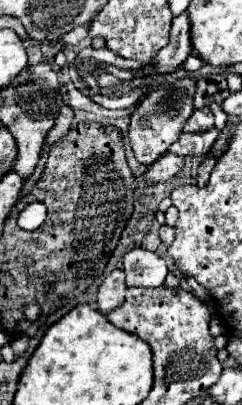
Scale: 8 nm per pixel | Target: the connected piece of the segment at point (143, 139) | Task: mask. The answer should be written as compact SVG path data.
M184 78L184 80L178 80L170 86L152 90L136 106L136 110L130 116L132 122L130 122L130 134L128 136L130 136L134 156L140 164L146 164L146 166L154 164L170 148L170 144L174 144L180 138L184 122L194 112L194 106L192 106L194 92L196 92L196 82L192 78Z

